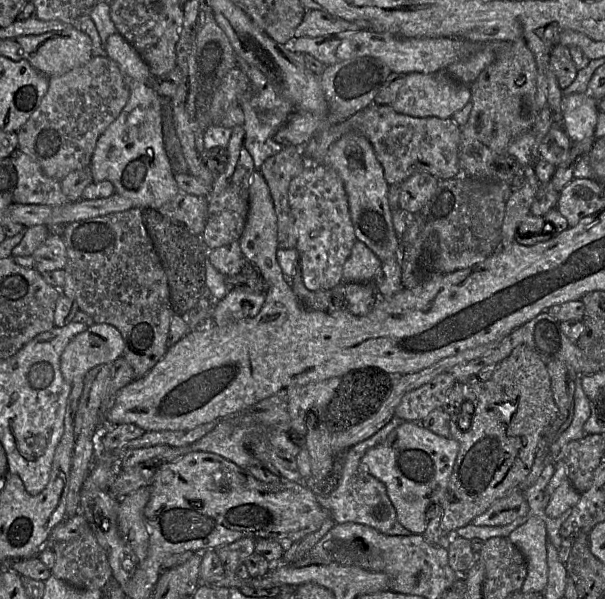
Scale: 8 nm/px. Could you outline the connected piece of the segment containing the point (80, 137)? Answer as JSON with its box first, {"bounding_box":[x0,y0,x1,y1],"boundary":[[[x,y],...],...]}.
{"bounding_box":[17,55,130,181],"boundary":[[[107,55],[94,56],[80,67],[49,77],[49,86],[41,103],[17,131],[18,149],[35,160],[49,177],[61,181],[72,171],[90,167],[99,137],[119,116],[129,97],[130,79]]]}

